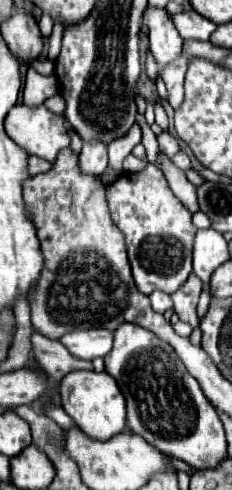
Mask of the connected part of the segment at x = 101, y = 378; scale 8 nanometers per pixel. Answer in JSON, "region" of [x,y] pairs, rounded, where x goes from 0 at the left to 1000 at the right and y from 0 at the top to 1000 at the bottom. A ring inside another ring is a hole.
{"region":[[[401,755],[297,759],[254,784],[254,808],[272,837],[375,890],[409,898],[470,898],[478,890],[539,878],[539,812],[504,780],[461,759]]]}

